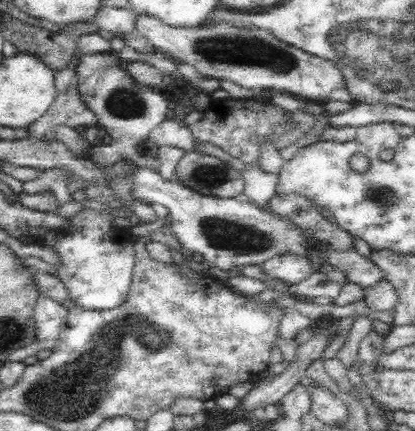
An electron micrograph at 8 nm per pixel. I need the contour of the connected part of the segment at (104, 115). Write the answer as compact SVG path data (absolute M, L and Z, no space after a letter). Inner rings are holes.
M112 51L79 57L75 79L80 84L85 102L97 115L99 126L110 136L109 145L94 145L89 158L101 169L116 164L118 159L129 158L140 167L158 172L158 158L141 154L138 145L145 142L155 126L169 119L171 102L165 99L166 93L161 89L154 90L137 83L127 71L121 69L118 61L118 54Z

